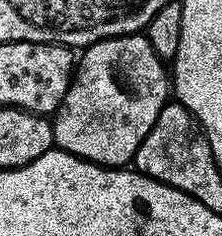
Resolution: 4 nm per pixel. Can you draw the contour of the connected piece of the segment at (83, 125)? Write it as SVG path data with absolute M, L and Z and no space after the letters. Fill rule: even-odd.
M144 33L124 34L93 42L80 51L79 61L73 71L73 80L63 96L61 107L52 115L54 147L100 166L128 167L139 144L143 144L143 136L151 132L159 112L170 98L170 71L155 52L155 48L151 48Z

